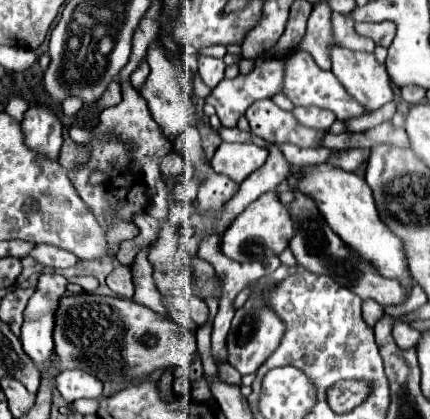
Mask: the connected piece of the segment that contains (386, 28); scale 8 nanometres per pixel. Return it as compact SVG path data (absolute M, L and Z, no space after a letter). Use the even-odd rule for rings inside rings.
M379 22L379 24L355 24L355 30L363 36L369 36L379 46L389 46L395 36L395 26L391 22Z

